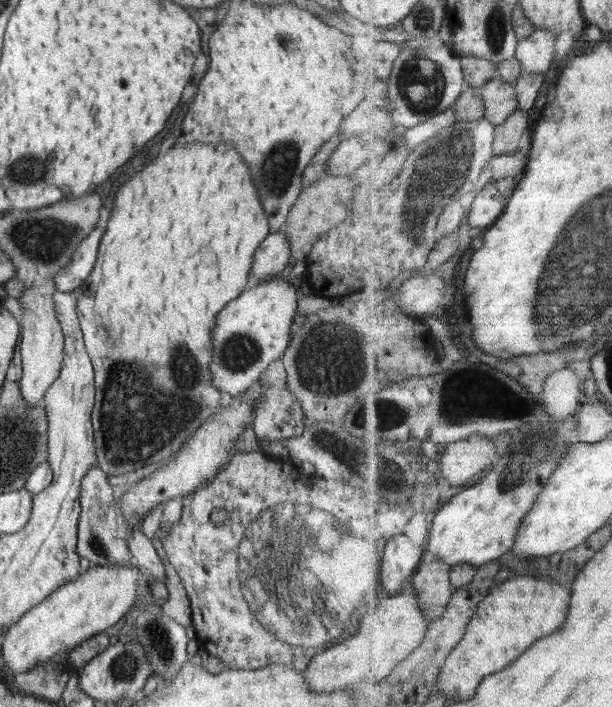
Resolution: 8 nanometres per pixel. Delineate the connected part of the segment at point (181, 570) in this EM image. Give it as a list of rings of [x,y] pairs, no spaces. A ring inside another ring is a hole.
[[[260,452],[234,453],[228,466],[222,467],[204,487],[184,496],[180,519],[161,540],[168,561],[179,574],[191,602],[191,622],[198,644],[228,664],[250,664],[228,666],[232,670],[254,670],[266,666],[264,656],[268,656],[268,648],[274,642],[274,634],[256,620],[250,605],[244,600],[238,577],[239,544],[255,516],[274,506],[282,492],[288,492],[288,486],[294,488],[301,476],[301,468],[290,462],[282,464],[280,460]],[[222,507],[230,511],[230,518],[224,521],[224,525],[214,525],[210,514],[214,508]]]

